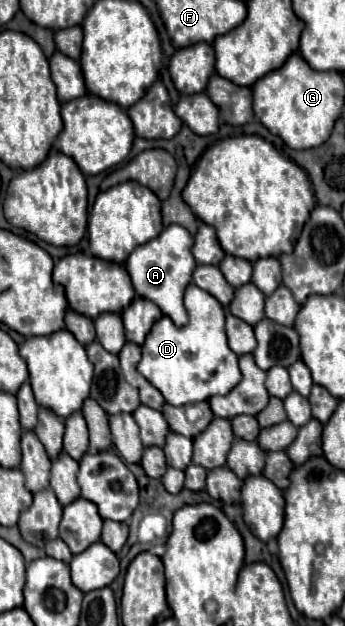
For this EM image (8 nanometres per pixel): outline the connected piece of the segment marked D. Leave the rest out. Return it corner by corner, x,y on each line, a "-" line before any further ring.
190,283
186,287
184,305
190,315
190,323
184,329
178,329
170,317
162,317
150,337
142,345
142,359
138,371
162,393
166,403
174,407
194,405
210,399
212,395
226,395
232,387
238,385
242,373
238,369
238,355
228,347
224,321
226,313
220,301
198,285

